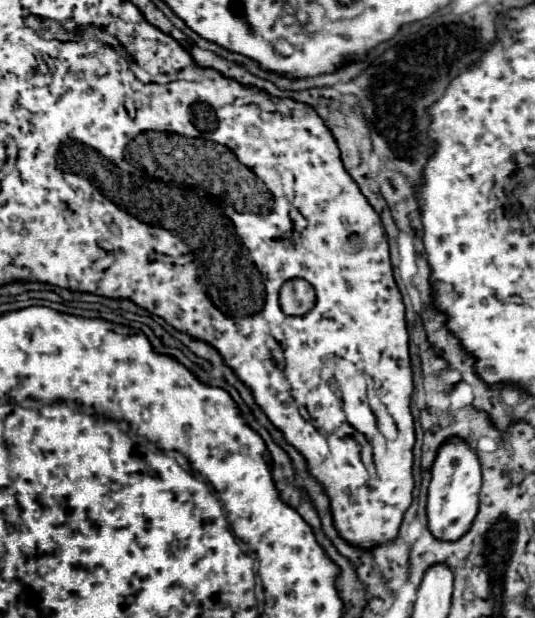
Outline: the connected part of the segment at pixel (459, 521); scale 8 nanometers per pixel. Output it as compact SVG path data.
M451 436L439 446L433 468L431 468L427 518L435 538L457 540L469 530L469 524L473 522L477 514L479 488L481 488L481 468L479 468L477 454L469 448L469 444L463 438Z

